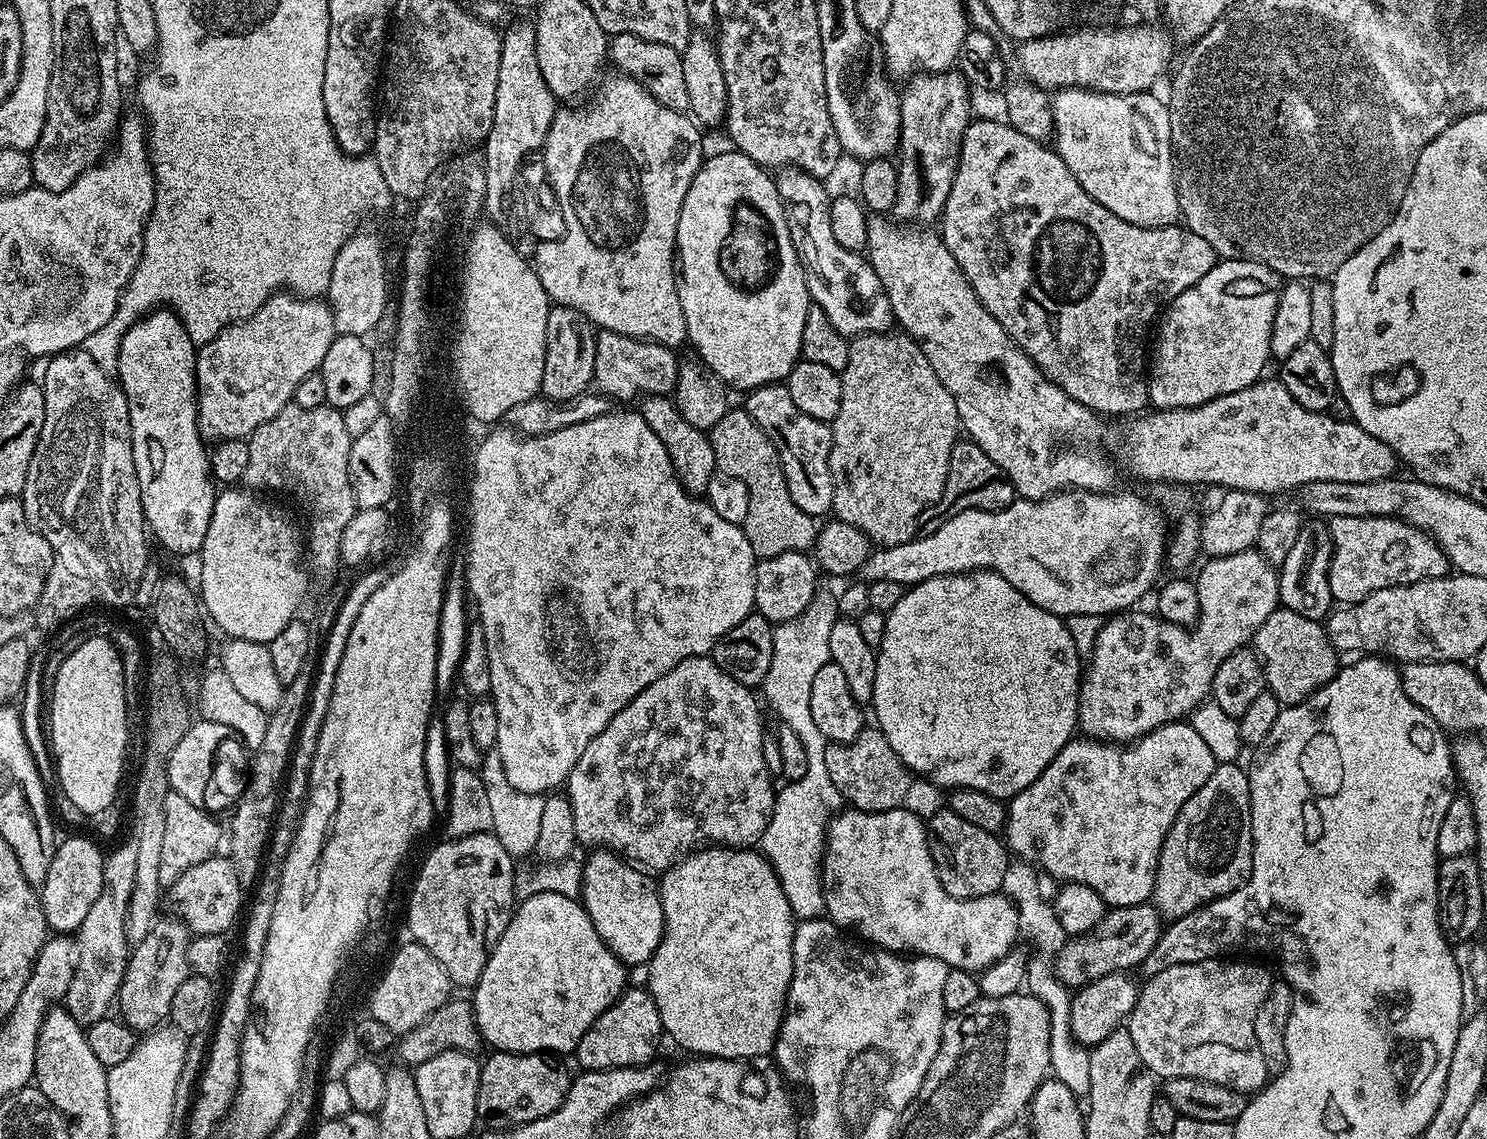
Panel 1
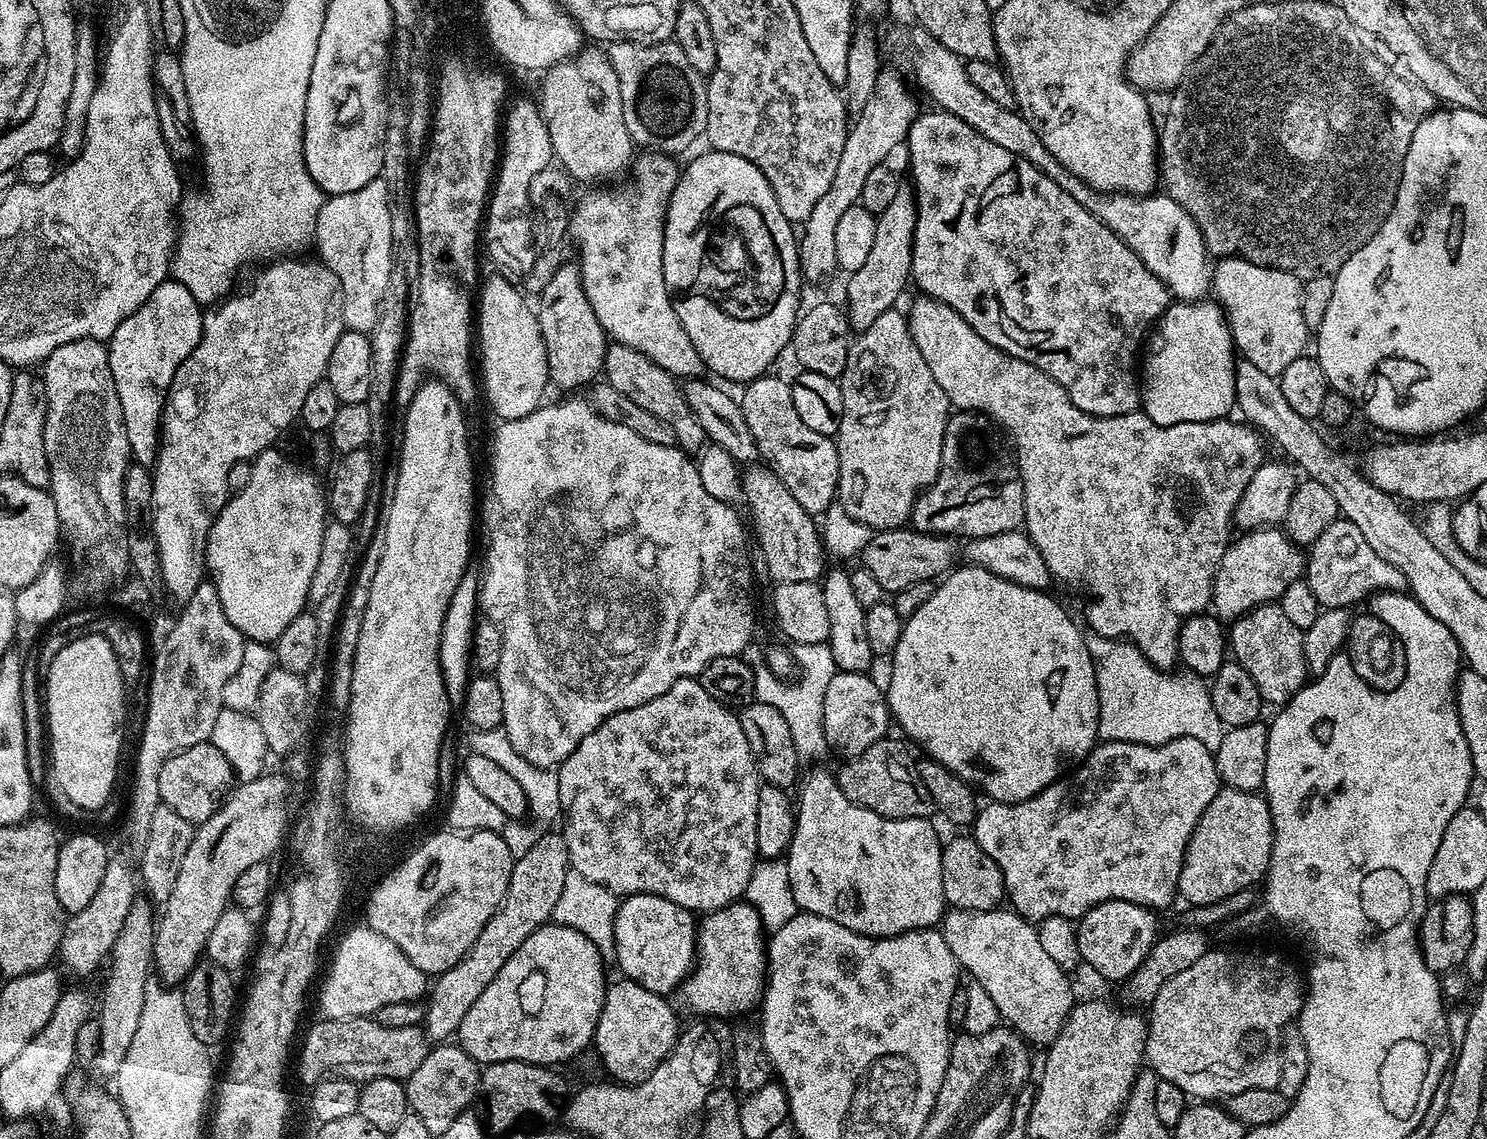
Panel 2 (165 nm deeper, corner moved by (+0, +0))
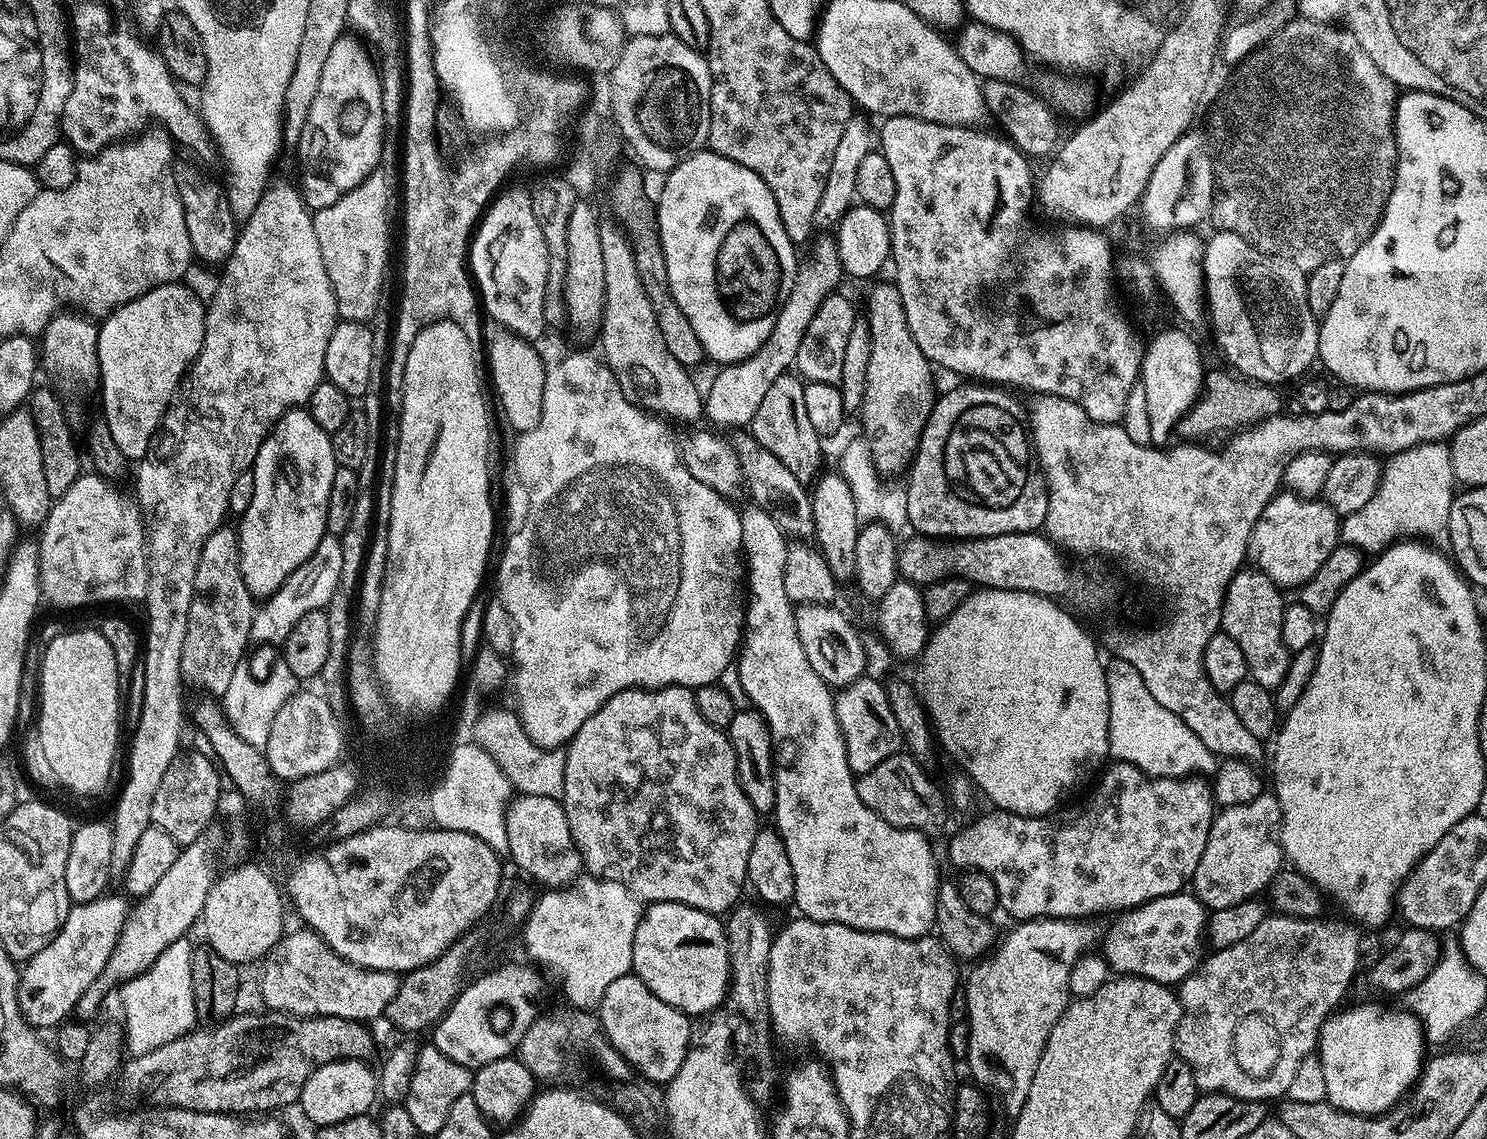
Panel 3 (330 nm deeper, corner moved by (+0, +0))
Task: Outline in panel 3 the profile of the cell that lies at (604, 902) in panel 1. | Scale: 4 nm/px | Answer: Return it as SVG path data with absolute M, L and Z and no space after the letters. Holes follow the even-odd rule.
M665 900L649 903L643 909L634 934L634 954L632 955L632 972L662 1002L674 1006L680 1012L692 1018L711 1014L725 1003L729 995L730 969L728 956L728 936L725 925L720 924L711 912L703 912L685 904L675 904Z

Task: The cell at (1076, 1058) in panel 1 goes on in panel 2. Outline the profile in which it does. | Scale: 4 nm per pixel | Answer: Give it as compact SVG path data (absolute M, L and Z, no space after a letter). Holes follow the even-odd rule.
M960 908L949 909L941 919L940 931L965 973L970 972L971 979L982 984L993 1000L999 1017L1025 1039L1042 1044L1055 1040L1076 1002L1069 975L1040 943L1037 927L1018 912L999 908L990 911L963 911Z

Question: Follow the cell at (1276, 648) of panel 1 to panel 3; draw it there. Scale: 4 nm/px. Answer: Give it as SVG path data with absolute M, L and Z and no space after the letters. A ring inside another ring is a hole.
M1240 570L1225 588L1224 602L1218 613L1219 627L1226 634L1230 634L1234 642L1238 642L1238 650L1242 650L1246 658L1249 677L1258 682L1258 686L1269 690L1280 687L1293 657L1282 638L1282 618L1286 600L1280 595L1281 589L1263 572Z

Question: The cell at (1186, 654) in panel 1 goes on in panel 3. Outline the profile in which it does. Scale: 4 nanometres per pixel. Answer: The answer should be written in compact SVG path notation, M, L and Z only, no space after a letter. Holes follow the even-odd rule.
M1284 490L1281 496L1273 495L1248 539L1246 556L1256 563L1255 571L1263 572L1284 590L1303 586L1316 573L1329 550L1338 544L1341 521L1337 513L1319 512L1308 500L1311 499L1291 490Z

